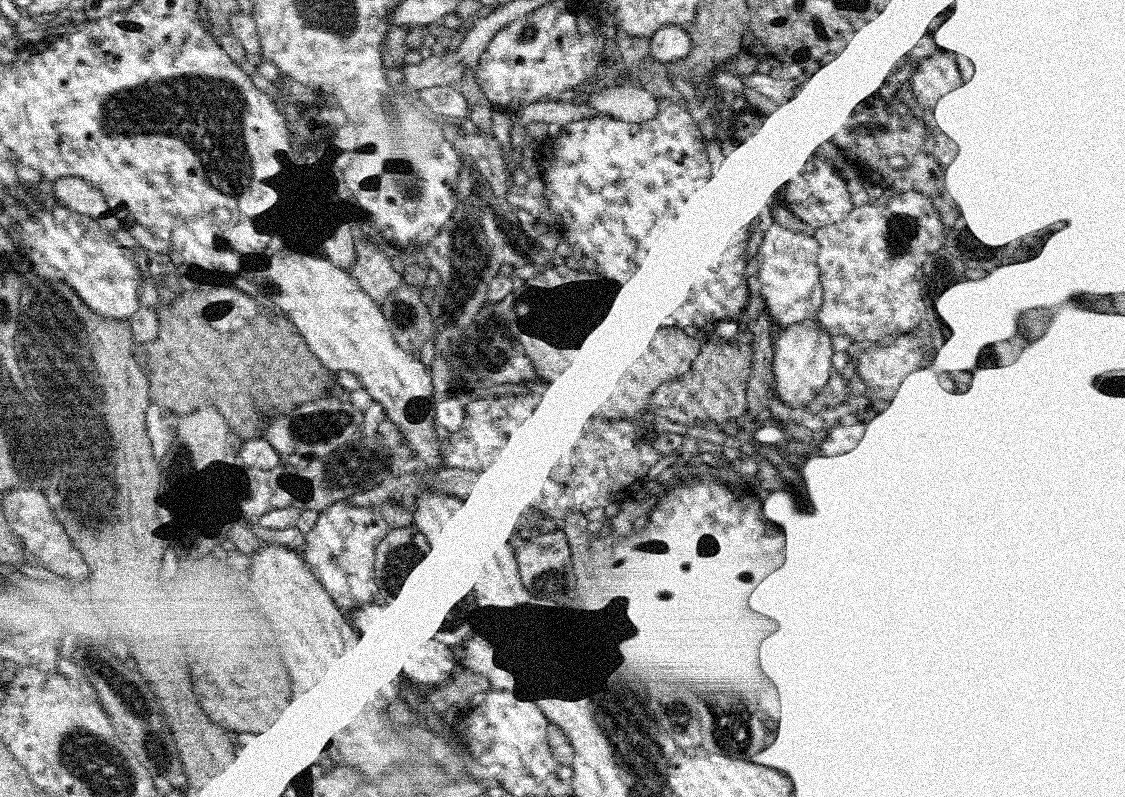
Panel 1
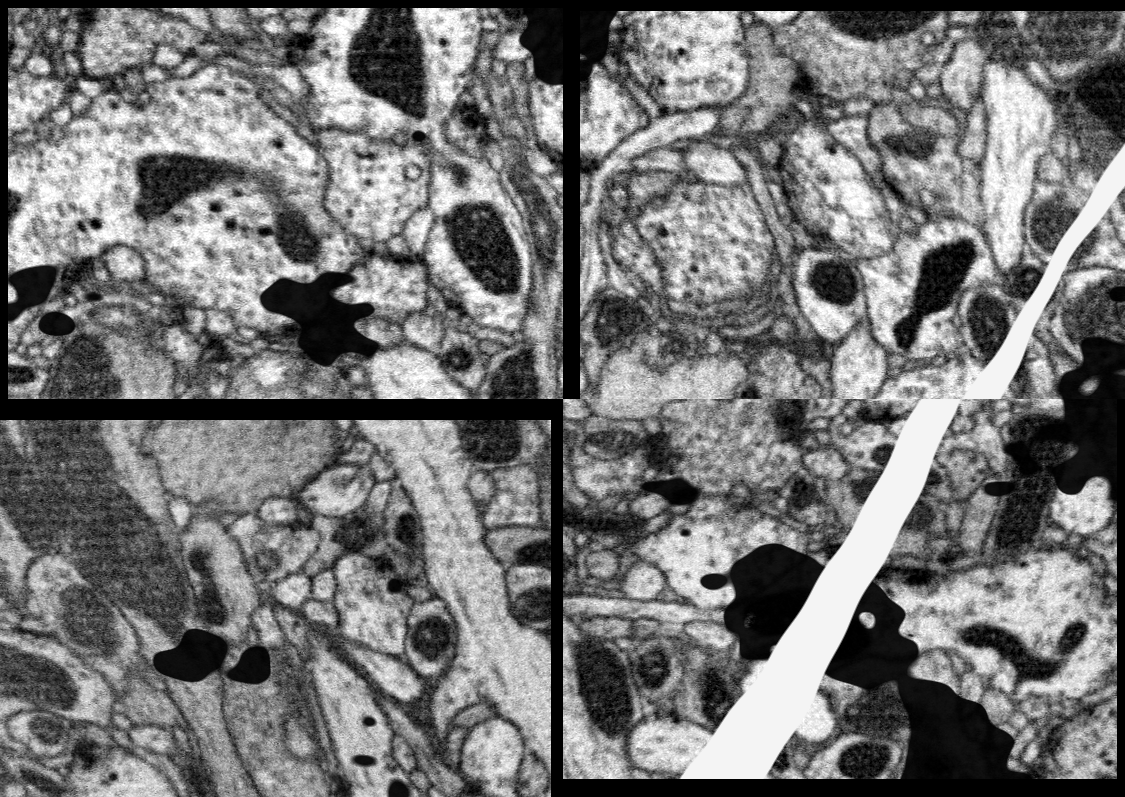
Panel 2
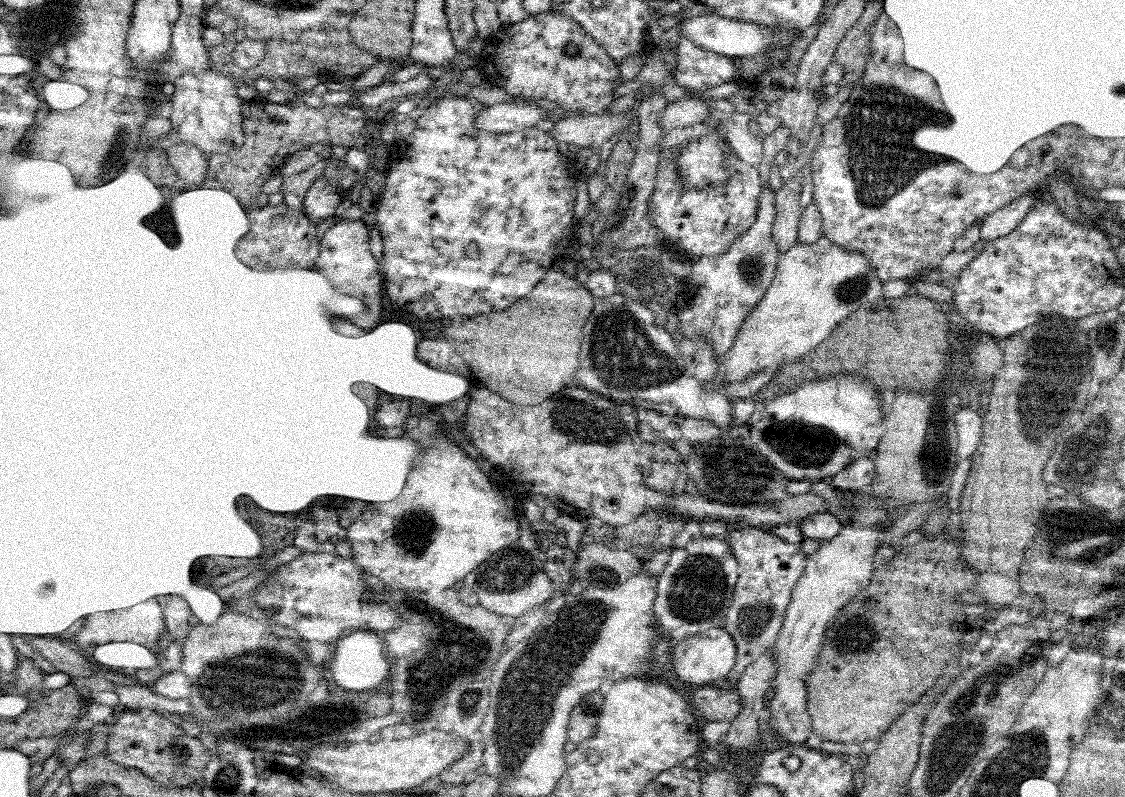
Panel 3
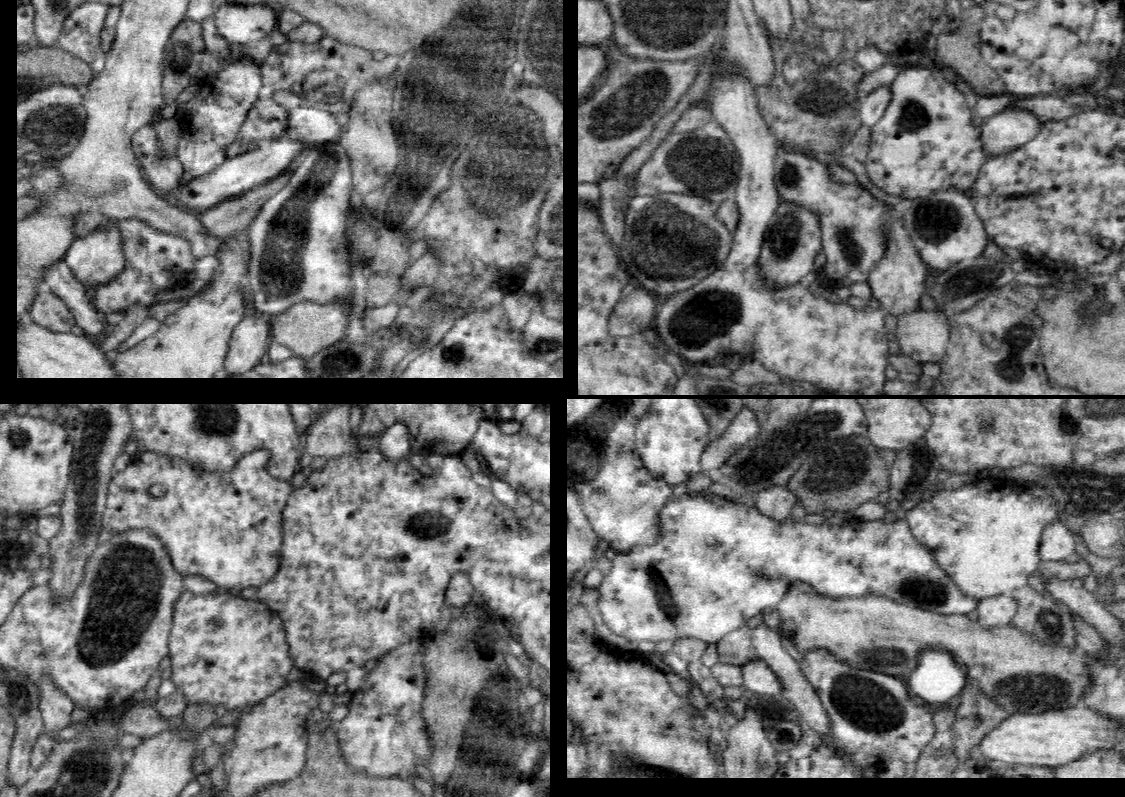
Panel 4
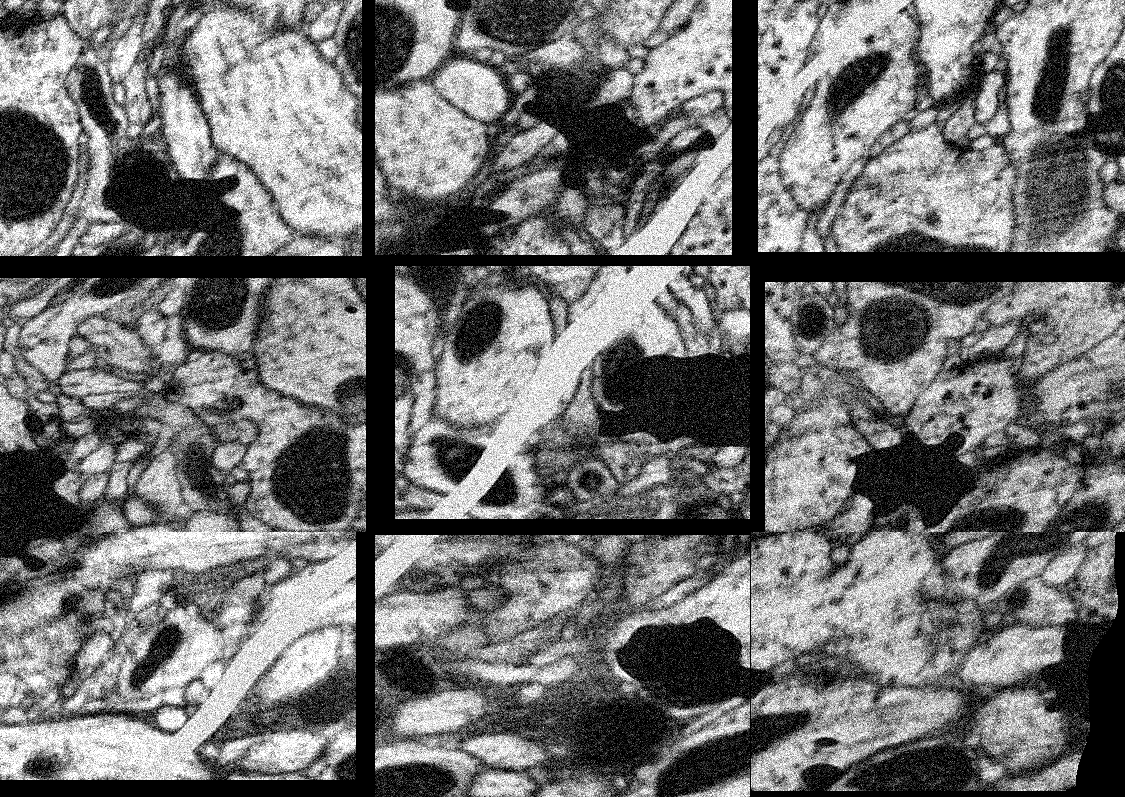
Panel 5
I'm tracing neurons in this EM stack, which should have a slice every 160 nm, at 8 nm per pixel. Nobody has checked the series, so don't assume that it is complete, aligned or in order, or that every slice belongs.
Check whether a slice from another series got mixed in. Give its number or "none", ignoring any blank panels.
5

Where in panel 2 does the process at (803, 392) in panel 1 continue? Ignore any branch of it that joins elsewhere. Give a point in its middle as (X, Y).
(859, 368)

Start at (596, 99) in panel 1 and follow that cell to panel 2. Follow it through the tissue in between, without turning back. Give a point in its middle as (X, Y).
(715, 165)

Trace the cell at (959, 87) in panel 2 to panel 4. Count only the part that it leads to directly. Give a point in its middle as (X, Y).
(769, 0)

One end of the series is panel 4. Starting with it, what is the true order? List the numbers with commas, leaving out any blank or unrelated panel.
4, 2, 1, 3

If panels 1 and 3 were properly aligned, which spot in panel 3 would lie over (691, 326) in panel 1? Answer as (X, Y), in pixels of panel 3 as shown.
(452, 310)

